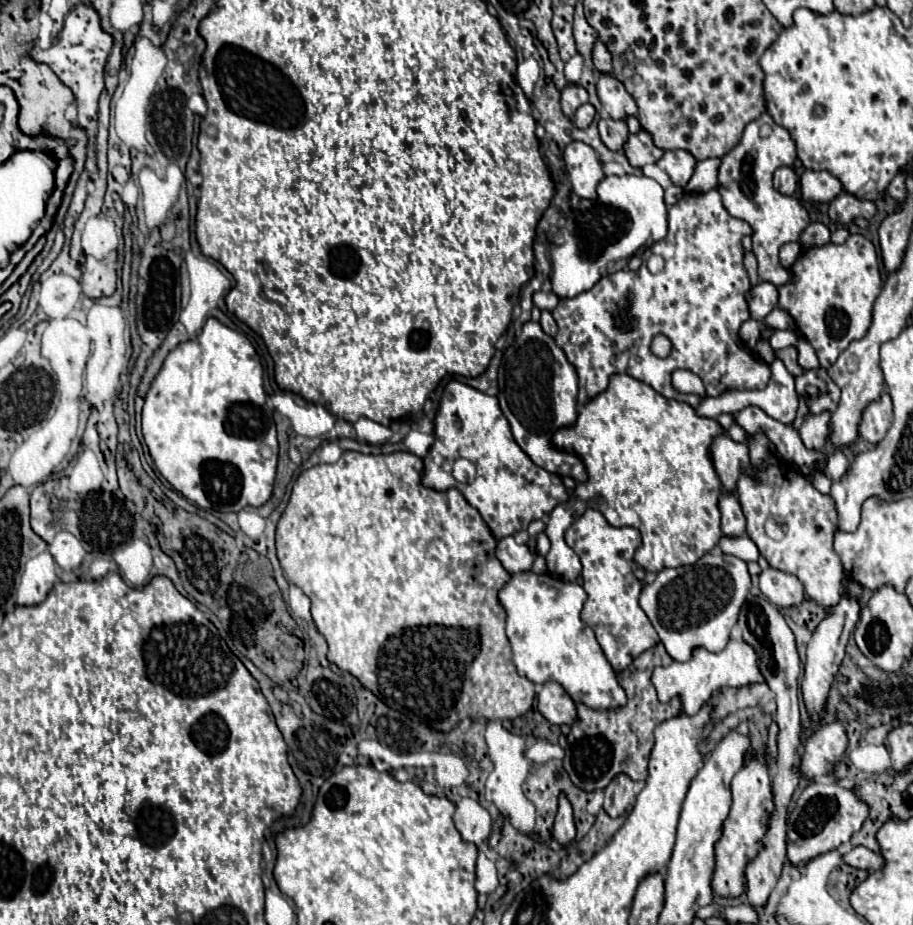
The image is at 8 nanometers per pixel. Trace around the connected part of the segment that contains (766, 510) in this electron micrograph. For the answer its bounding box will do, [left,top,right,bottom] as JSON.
[737,463,845,607]

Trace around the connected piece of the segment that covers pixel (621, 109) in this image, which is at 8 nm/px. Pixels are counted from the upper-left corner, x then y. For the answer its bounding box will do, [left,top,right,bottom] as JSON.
[597,73,637,119]

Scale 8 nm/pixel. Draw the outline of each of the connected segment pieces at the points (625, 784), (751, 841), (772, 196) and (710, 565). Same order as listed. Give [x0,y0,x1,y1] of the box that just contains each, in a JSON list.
[[603,773,635,817],[715,757,773,897],[717,113,809,285],[639,553,751,661]]

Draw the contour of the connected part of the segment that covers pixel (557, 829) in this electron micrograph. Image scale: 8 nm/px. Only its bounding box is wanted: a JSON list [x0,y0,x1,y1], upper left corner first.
[553,795,575,847]

